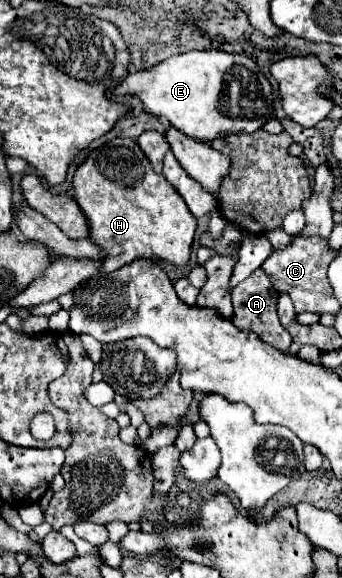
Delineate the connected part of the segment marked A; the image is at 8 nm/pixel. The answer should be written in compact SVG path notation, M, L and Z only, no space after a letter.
M259 267L253 275L249 275L245 281L241 281L241 285L231 289L231 299L233 299L233 325L243 329L243 331L253 331L261 337L261 341L277 347L279 351L287 353L289 345L291 345L291 337L289 333L285 333L285 329L279 323L277 317L277 291L273 289L273 283L269 281L269 277L265 277L265 271Z

